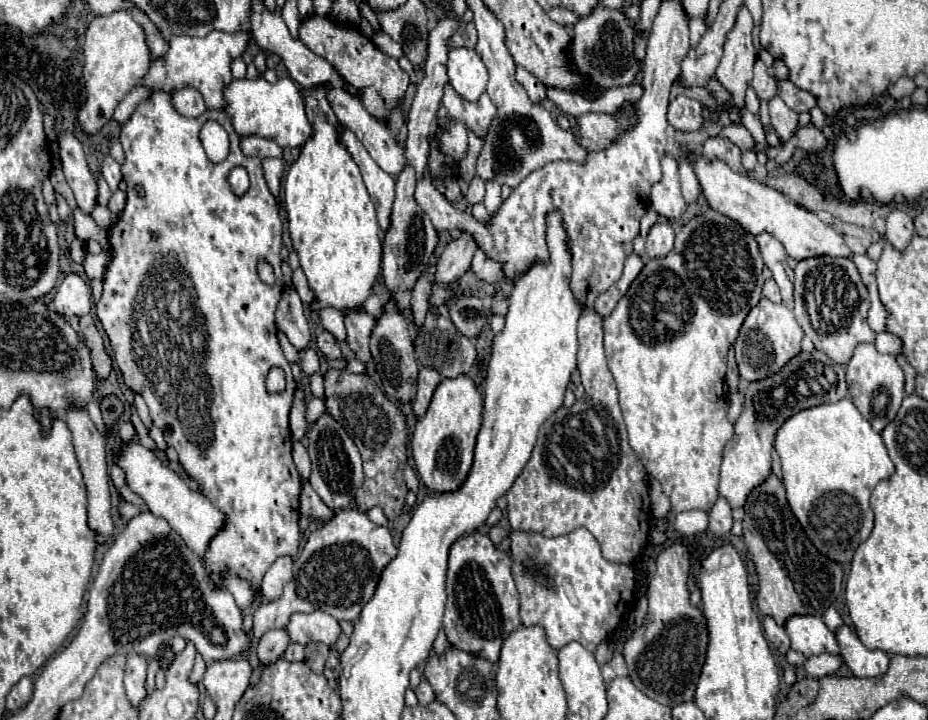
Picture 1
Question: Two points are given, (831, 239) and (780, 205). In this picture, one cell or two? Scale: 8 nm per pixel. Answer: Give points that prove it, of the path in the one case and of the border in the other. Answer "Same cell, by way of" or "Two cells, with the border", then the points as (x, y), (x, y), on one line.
Same cell, by way of (805, 226)

